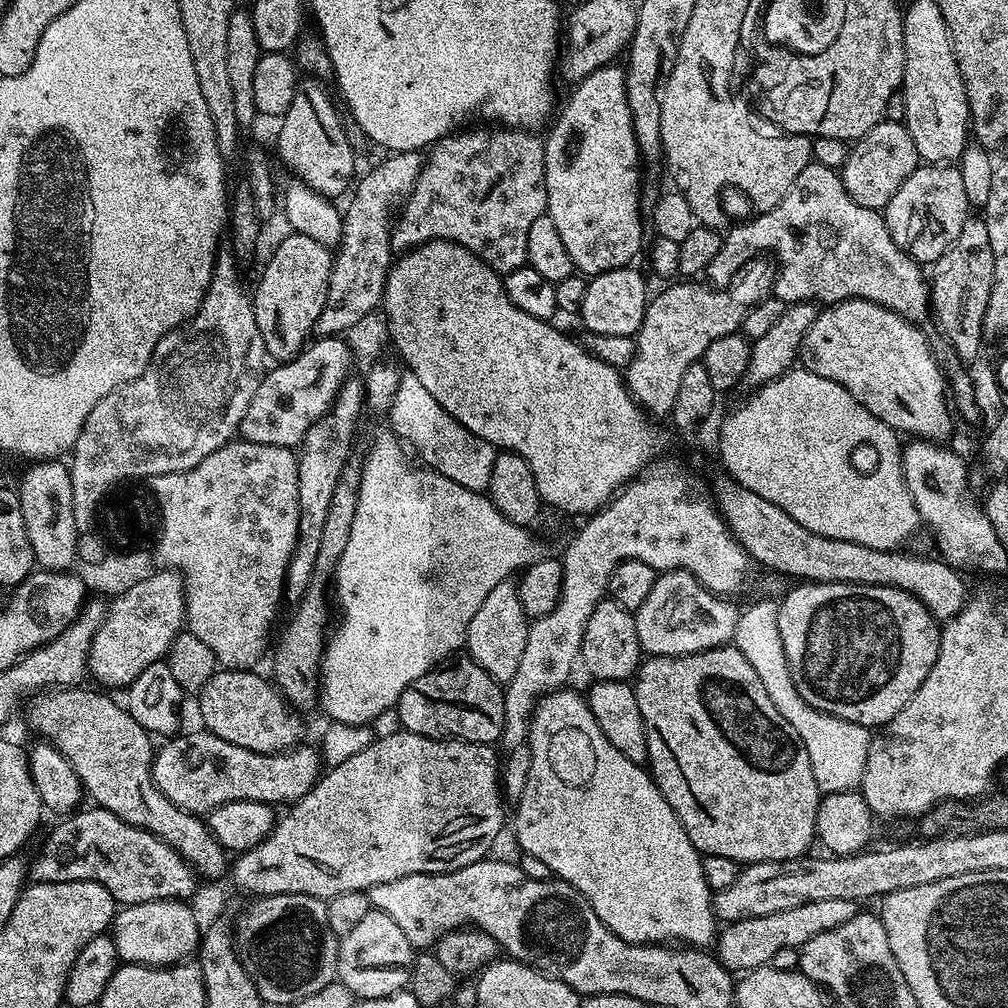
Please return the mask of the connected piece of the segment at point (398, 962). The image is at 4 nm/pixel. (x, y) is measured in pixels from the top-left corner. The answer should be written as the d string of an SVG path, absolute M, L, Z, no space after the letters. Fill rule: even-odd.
M368 911L366 918L362 918L362 922L358 922L358 926L339 941L338 947L336 974L339 983L344 984L353 997L360 1000L382 999L409 987L414 949L390 914Z

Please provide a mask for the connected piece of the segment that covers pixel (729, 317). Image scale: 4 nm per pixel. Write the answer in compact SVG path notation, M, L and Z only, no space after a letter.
M768 258L749 260L744 269L734 276L727 288L713 288L707 283L680 282L664 288L660 293L653 295L648 301L648 309L644 312L642 326L636 333L636 353L626 370L628 393L635 398L637 404L648 413L649 417L667 417L674 406L674 398L678 398L678 386L682 382L682 374L691 364L697 363L703 357L706 346L714 342L714 338L722 338L731 332L740 332L744 315L758 302L772 295L772 286L776 282L776 268Z

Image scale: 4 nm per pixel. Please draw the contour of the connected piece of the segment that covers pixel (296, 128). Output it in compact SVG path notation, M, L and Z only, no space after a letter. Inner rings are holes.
M316 78L304 79L297 83L294 102L290 102L290 110L286 110L286 114L279 121L280 133L276 136L276 152L280 155L281 162L292 171L291 175L295 179L308 184L310 190L318 194L337 198L344 191L347 193L353 183L352 171L356 168L357 153L352 147L348 137L349 129L344 128L344 120L340 117L335 102L320 85L323 83Z

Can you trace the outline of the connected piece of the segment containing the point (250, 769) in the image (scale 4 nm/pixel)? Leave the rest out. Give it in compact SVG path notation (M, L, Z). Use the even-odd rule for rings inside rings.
M199 730L188 732L185 736L176 734L167 742L159 745L152 762L152 780L178 806L187 812L207 814L213 808L222 806L226 802L262 802L273 806L291 806L307 794L316 785L322 775L322 757L315 747L304 748L297 746L286 752L271 752L258 754L254 750L246 750L242 746L234 746L234 742L226 742L226 738L218 738L213 732Z

